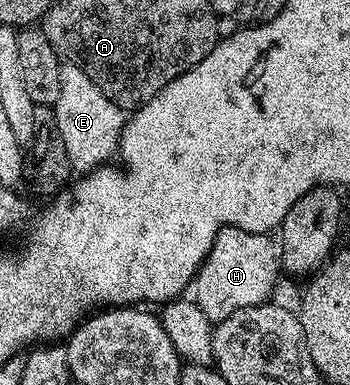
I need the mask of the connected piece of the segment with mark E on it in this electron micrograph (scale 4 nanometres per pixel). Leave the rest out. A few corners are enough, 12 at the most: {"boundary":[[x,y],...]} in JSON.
{"boundary":[[63,64],[53,111],[76,173],[116,159],[124,109]]}

